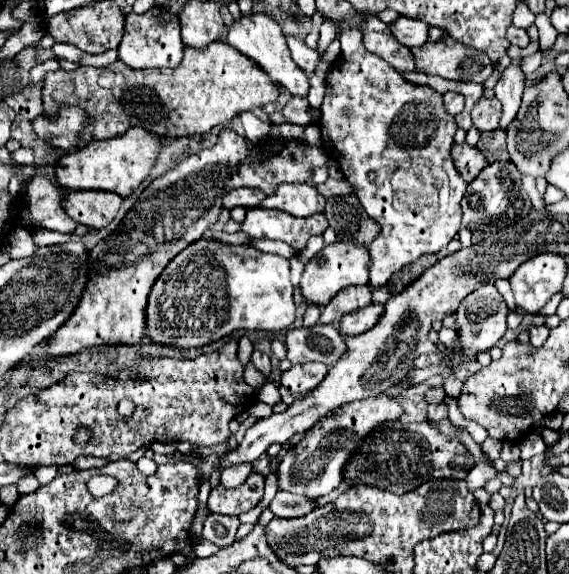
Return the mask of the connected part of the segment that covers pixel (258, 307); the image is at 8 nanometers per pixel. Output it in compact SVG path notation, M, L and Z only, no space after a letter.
M200 238L172 258L154 282L146 306L146 334L154 344L200 348L234 330L288 330L296 318L294 312L290 262L284 256Z

